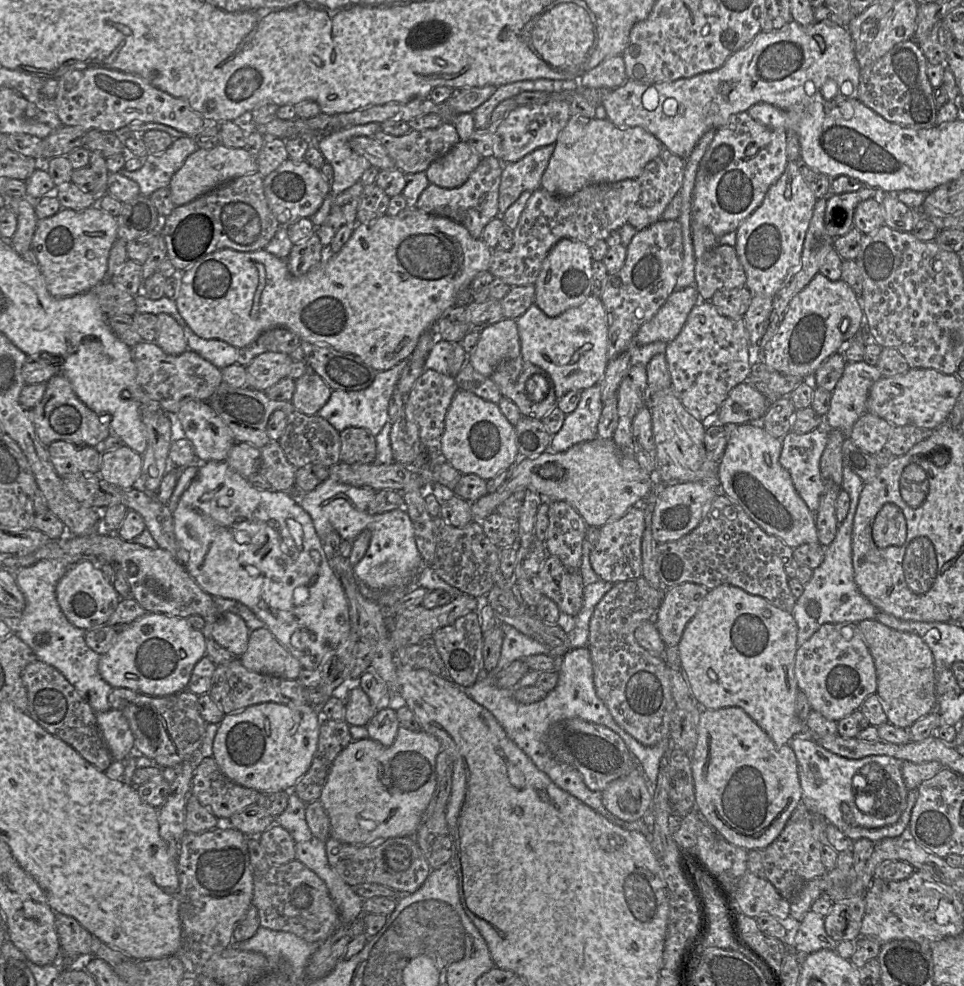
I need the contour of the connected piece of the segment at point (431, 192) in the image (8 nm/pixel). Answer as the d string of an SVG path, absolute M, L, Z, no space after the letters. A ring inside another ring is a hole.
M495 156L481 158L466 182L457 188L442 188L430 183L419 196L416 208L430 215L454 220L462 224L472 237L479 239L484 227L497 216L502 171L503 163Z

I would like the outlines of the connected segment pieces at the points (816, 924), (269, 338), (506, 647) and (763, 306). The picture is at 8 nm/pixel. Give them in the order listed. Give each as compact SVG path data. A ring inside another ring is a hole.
M808 911L799 929L793 937L793 950L798 954L801 966L804 958L821 949L829 949L837 952L838 942L833 940L825 931L824 916Z
M276 327L260 334L252 343L239 349L237 364L246 367L256 356L266 352L290 354L301 343L291 330Z
M500 623L504 633L500 656L495 672L499 672L511 662L524 659L530 655L544 654L555 657L551 654L550 648L543 642L535 640L519 632L514 627Z
M753 295L748 310L744 314L745 327L753 348L758 347L764 335L773 310L773 297Z

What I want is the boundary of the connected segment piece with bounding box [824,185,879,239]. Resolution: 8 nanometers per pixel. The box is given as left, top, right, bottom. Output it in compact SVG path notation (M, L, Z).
M864 185L856 192L827 196L824 224L828 235L835 239L847 234L854 227L854 213L858 204L878 195L877 189Z

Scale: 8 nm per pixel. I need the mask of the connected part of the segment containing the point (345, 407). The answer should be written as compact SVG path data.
M407 358L386 371L379 371L373 382L365 389L358 391L332 390L327 403L317 415L328 421L338 432L348 427L360 427L370 431L375 436L376 457L373 463L390 464L393 460L389 433L393 423L389 422L389 400L396 388L396 383L407 364Z

